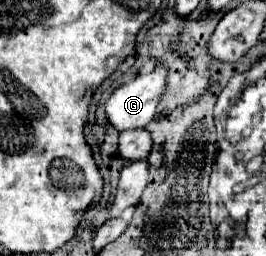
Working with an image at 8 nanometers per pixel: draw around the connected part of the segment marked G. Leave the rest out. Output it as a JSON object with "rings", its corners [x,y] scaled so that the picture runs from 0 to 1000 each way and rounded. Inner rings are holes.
{"rings":[[[594,246],[564,285],[511,293],[444,340],[398,395],[398,457],[444,504],[541,496],[579,465],[586,418],[632,340],[632,262]]]}

